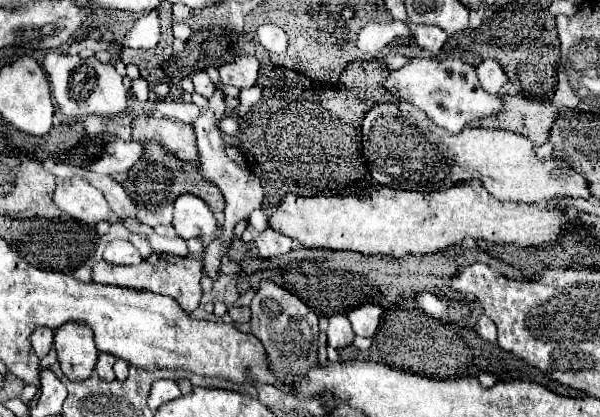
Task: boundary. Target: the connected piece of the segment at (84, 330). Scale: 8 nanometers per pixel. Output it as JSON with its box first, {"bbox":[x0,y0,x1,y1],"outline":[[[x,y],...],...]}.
{"bbox":[55,322,99,382],"outline":[[[65,322],[55,330],[55,348],[63,374],[81,382],[89,378],[95,368],[99,350],[93,340],[93,330],[83,322]]]}

